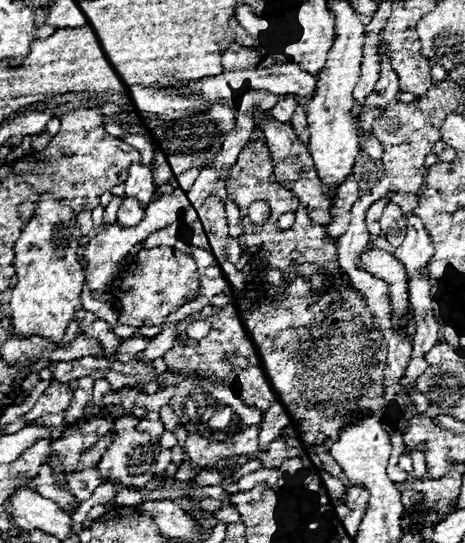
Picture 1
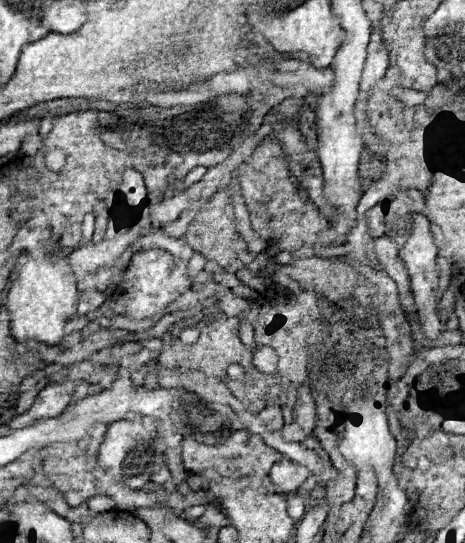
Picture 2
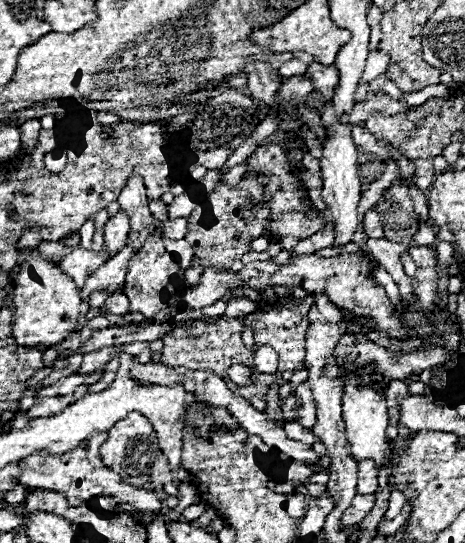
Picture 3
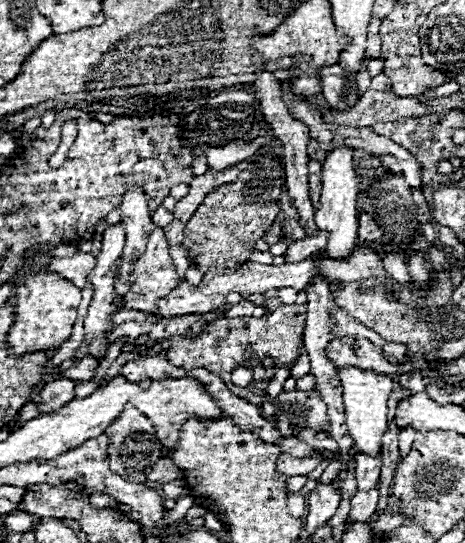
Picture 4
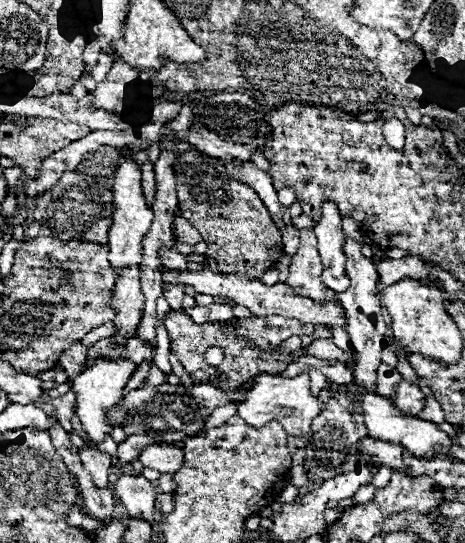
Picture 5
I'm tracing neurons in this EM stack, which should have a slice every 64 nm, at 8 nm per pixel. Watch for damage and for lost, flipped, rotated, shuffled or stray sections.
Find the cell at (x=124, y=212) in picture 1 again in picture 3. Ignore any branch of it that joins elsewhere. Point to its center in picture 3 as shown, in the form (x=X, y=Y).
(x=116, y=232)

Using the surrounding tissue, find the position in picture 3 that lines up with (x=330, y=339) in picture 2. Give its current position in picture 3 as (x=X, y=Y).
(x=330, y=339)

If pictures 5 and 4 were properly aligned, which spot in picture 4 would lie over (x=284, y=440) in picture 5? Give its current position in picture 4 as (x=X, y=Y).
(x=180, y=440)

